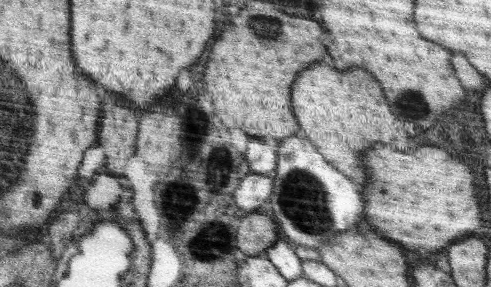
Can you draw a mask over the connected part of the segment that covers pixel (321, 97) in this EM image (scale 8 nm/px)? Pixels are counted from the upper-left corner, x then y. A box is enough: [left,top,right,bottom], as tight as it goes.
[294,57,408,183]

